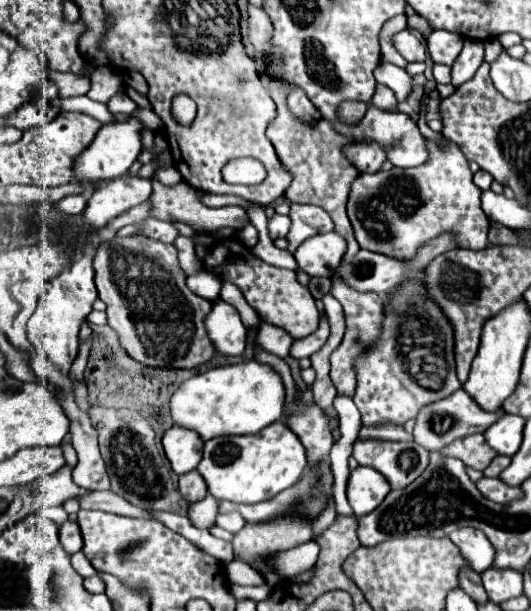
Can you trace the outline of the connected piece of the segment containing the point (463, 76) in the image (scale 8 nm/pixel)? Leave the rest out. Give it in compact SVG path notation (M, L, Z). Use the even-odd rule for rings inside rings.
M466 39L462 53L456 57L452 65L452 85L458 87L468 79L472 79L476 69L482 65L482 61L484 61L484 43Z

